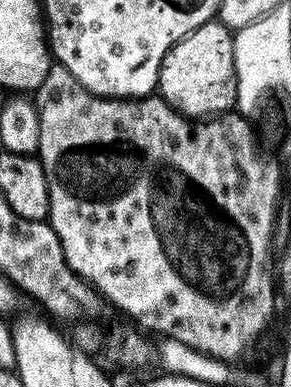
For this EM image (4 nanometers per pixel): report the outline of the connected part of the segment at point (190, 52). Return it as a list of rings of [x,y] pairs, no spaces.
[[[217,18],[184,36],[161,63],[157,79],[161,99],[190,118],[217,118],[228,113],[237,102],[233,38],[234,33]]]

